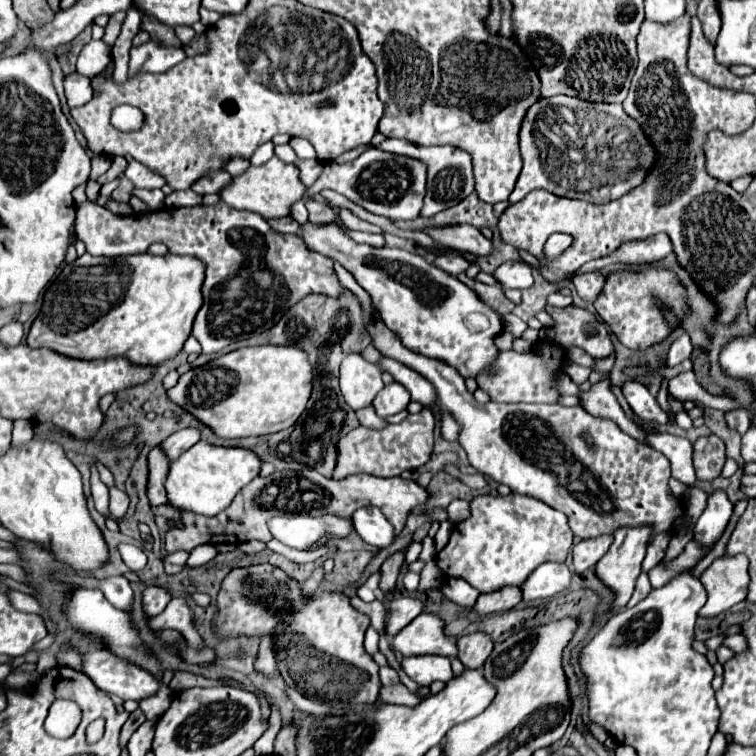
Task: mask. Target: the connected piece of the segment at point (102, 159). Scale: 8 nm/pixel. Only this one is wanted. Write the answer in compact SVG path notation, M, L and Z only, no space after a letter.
M93 156L93 168L91 168L91 178L97 180L101 174L105 174L111 166L111 160L107 156Z

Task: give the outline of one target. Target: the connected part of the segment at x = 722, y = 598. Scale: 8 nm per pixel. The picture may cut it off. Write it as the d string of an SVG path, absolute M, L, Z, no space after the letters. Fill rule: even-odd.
M743 554L717 558L703 574L701 584L707 590L707 604L699 610L701 618L713 618L745 600L749 560Z

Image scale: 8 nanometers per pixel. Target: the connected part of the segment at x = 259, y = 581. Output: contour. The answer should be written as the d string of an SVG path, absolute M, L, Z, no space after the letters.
M259 564L235 568L227 574L217 594L217 610L213 618L213 632L221 638L237 636L273 636L277 668L285 684L305 698L327 704L331 708L345 708L351 704L373 704L379 692L379 666L363 648L363 636L369 626L369 616L355 610L349 596L343 592L317 592L313 598L303 596L301 584L273 564Z

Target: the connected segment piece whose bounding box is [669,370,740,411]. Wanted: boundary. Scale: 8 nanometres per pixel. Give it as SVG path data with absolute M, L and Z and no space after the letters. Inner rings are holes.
M693 370L677 374L669 380L669 394L675 396L681 402L699 401L704 407L715 408L721 411L739 409L739 404L728 397L717 397L706 392L699 382Z

